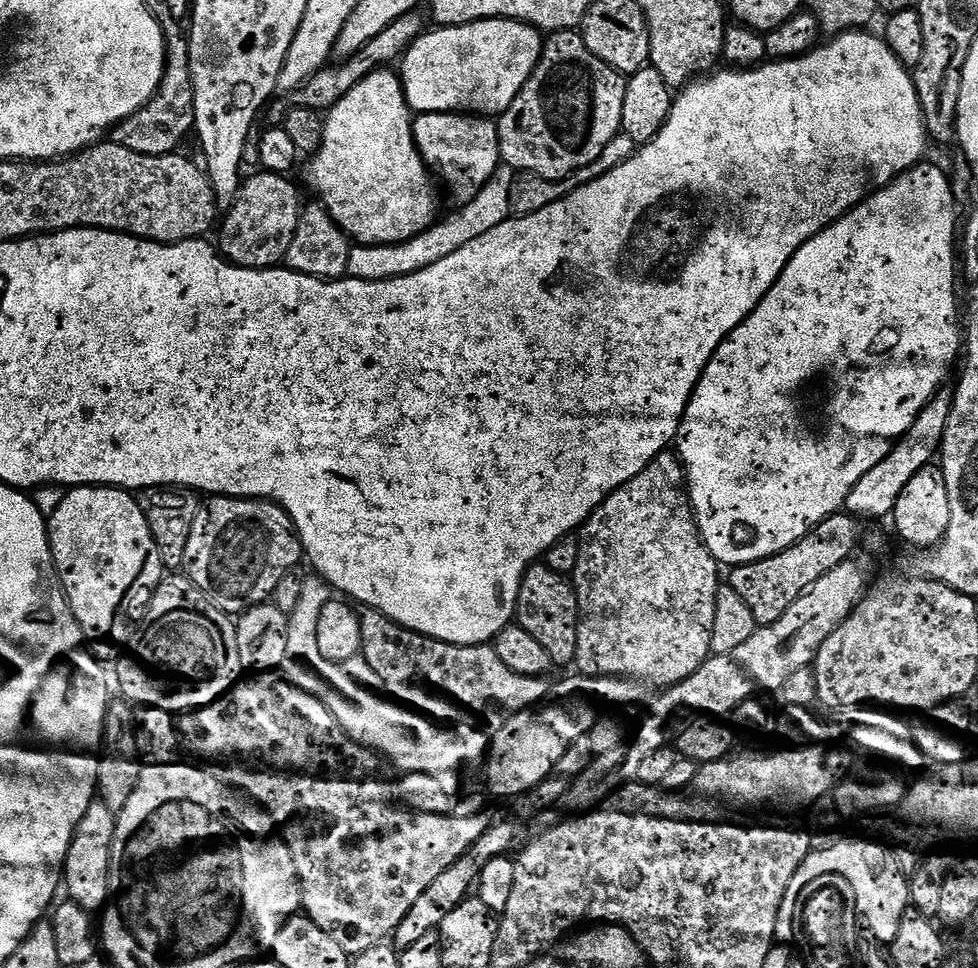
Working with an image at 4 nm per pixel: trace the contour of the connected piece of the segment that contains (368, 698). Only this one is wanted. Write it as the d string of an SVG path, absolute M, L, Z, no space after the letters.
M311 575L304 576L302 598L288 618L287 679L297 684L302 691L317 696L330 710L330 714L334 714L341 730L351 740L363 748L371 748L387 763L389 760L397 764L401 773L421 772L440 782L444 788L455 789L456 771L467 764L476 764L479 760L481 763L487 757L489 733L471 724L443 728L420 712L401 706L395 699L371 692L368 684L376 684L378 679L376 672L365 662L345 660L336 663L327 660L322 650L318 650L318 614L322 614L322 606L326 606L326 602L334 599L334 589L323 576Z

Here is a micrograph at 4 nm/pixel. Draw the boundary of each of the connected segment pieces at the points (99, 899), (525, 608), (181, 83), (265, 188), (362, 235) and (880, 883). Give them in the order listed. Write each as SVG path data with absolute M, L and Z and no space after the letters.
M98 798L93 800L90 810L86 810L86 818L78 822L78 830L74 830L74 838L70 842L70 850L64 863L63 887L68 888L67 899L74 901L82 910L93 914L99 913L107 905L110 897L110 854L114 846L114 830L117 813L110 810Z
M542 562L533 564L524 574L514 620L526 634L534 634L546 646L553 665L571 665L575 661L580 611L576 589L567 575L550 570Z
M159 13L160 29L164 31L164 77L152 101L142 106L130 118L111 129L110 140L126 150L134 150L143 156L170 156L196 127L194 114L194 86L190 74L190 54L186 28L170 13Z
M257 171L257 176L252 176L240 185L240 196L234 202L234 206L223 217L224 229L220 232L220 244L218 251L230 264L238 268L274 268L283 261L288 252L290 242L296 233L296 227L300 221L302 203L300 204L300 192L288 181L289 177L274 172Z
M381 70L358 82L354 90L347 92L330 109L323 121L324 141L310 160L312 176L316 179L317 190L320 191L319 199L323 207L328 209L336 227L341 228L344 235L357 245L401 244L403 240L425 232L438 219L437 185L434 183L433 173L416 148L416 139L412 133L413 119L414 113L404 97L401 77L397 73L395 76L392 70Z
M859 843L860 860L852 864L852 860L844 860L844 856L818 856L813 851L804 865L794 874L786 894L782 898L782 906L778 910L775 943L787 945L794 926L794 906L798 906L798 898L802 890L811 884L831 881L832 876L841 876L845 880L847 891L851 892L856 903L856 914L861 925L868 927L868 932L884 946L891 946L894 938L898 938L898 926L902 926L902 918L910 908L910 880L901 872L891 851L883 852L880 848L871 848L867 843Z

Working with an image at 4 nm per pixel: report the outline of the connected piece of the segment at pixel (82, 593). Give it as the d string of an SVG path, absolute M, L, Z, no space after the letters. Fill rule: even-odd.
M81 486L65 491L62 506L58 506L58 510L54 510L47 521L52 563L56 565L64 597L68 599L80 632L97 660L115 662L120 659L122 649L132 639L138 617L147 609L156 588L166 575L158 546L154 542L154 534L146 522L146 514L142 514L139 499L123 488Z

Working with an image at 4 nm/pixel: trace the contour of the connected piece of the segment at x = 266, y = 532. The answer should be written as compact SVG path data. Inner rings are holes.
M212 496L201 503L194 518L194 530L190 530L190 542L186 542L182 572L199 586L214 608L239 614L255 604L271 601L274 586L278 586L278 582L295 569L292 567L299 560L302 560L300 536L280 505L259 498Z

